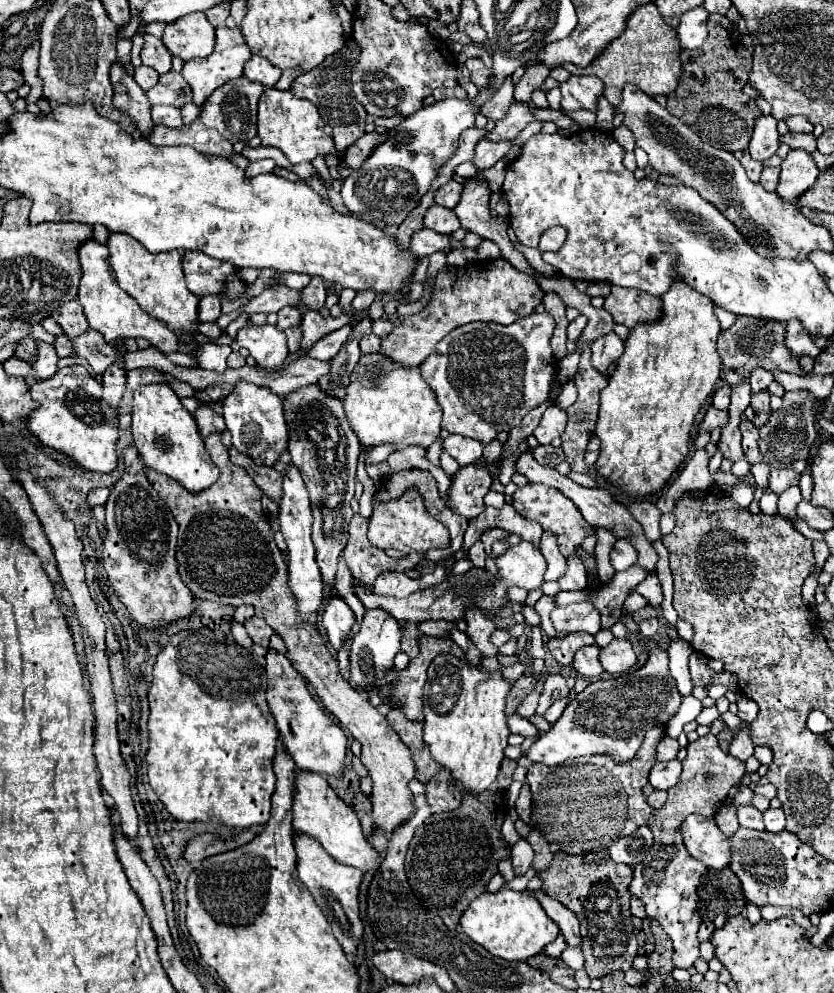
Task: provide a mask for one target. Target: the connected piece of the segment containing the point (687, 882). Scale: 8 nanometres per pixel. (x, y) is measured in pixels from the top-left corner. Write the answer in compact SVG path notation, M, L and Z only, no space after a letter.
M715 735L699 737L695 743L687 745L687 757L683 761L683 773L675 787L667 793L667 801L661 809L653 813L647 827L653 831L653 847L647 857L633 867L633 881L629 893L645 903L647 917L655 917L665 933L675 945L673 963L679 969L689 969L695 959L699 959L699 939L697 929L701 925L699 913L699 887L705 885L707 867L693 859L685 845L681 843L681 823L687 815L697 813L703 817L715 817L719 807L725 803L729 789L741 781L745 773L745 763L737 757L721 751Z

